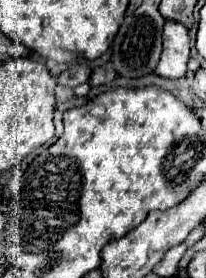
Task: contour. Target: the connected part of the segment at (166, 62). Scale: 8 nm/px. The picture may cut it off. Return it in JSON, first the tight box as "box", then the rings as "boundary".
{"box":[156,22,190,80],"boundary":[[[166,22],[162,40],[164,40],[164,50],[156,66],[156,74],[170,80],[182,78],[186,74],[186,62],[190,58],[190,38],[186,26],[176,22]]]}

